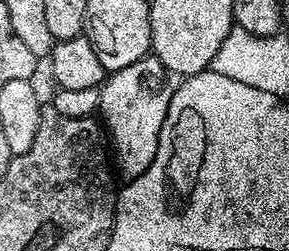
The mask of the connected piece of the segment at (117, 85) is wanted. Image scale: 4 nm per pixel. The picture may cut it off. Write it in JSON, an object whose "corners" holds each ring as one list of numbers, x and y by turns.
{"corners":[[149,54,144,59,134,62,134,66,126,66,122,70,111,73,99,87,100,107,98,112,99,115,104,115,102,124,110,137,111,151,112,148,116,151,116,160,114,156,115,171,117,173,120,171,124,175,123,179,125,181,130,181,142,174,146,174,150,162,154,162,154,154,158,154,158,138,162,130,162,122,166,118,168,97,170,95,170,84,167,84,164,79,166,79,164,68,155,56]]}

